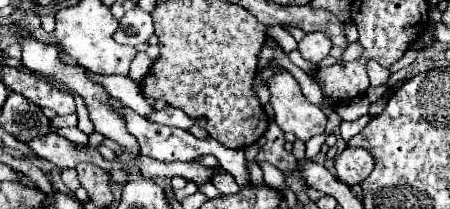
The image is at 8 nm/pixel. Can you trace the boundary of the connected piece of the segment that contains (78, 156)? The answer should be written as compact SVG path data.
M49 133L47 137L43 139L35 139L31 143L27 143L39 157L51 161L53 165L57 167L75 167L83 161L93 161L97 165L101 165L105 171L109 171L113 175L113 181L115 183L121 183L123 181L123 171L119 171L119 165L115 161L105 161L97 149L87 149L87 151L77 151L77 149L71 149L69 141L55 135L55 133Z

